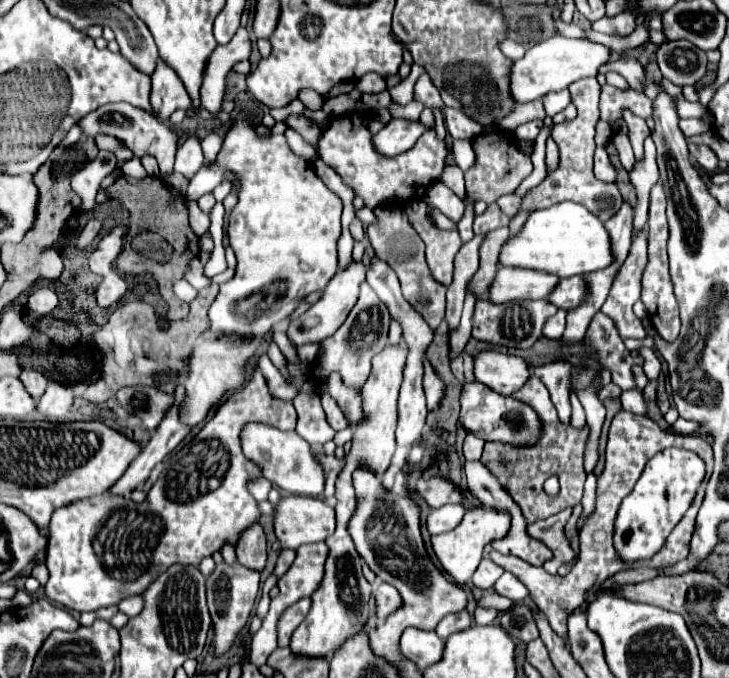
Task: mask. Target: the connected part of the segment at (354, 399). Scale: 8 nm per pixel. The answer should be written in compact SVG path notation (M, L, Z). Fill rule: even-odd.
M333 373L329 377L327 389L339 401L339 407L347 413L351 425L355 425L355 421L359 421L359 397L361 397L361 393L355 393L355 389L343 387L343 383L339 381L337 373Z

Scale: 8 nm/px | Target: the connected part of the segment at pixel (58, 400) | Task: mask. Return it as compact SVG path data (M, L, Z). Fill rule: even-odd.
M51 381L37 401L37 411L43 417L55 417L57 421L65 421L69 417L69 407L71 407L73 395L67 387L63 387L57 381ZM45 411L45 413L43 413Z

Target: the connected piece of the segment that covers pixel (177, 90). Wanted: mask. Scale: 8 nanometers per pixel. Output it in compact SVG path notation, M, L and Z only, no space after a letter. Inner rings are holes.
M161 59L157 61L157 69L151 75L151 81L153 85L149 101L157 121L167 121L173 111L191 107L191 99L187 97L183 83L179 77L175 77L175 73L171 73L171 69L167 69L167 65L163 65Z

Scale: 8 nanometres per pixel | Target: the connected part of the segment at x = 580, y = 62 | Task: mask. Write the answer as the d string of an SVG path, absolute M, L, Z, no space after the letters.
M553 35L551 39L531 47L525 57L513 61L509 71L509 93L515 103L527 103L533 99L541 99L551 91L567 89L573 81L583 77L597 75L597 69L607 63L609 49L599 43L591 43L587 39L567 39L561 35Z

